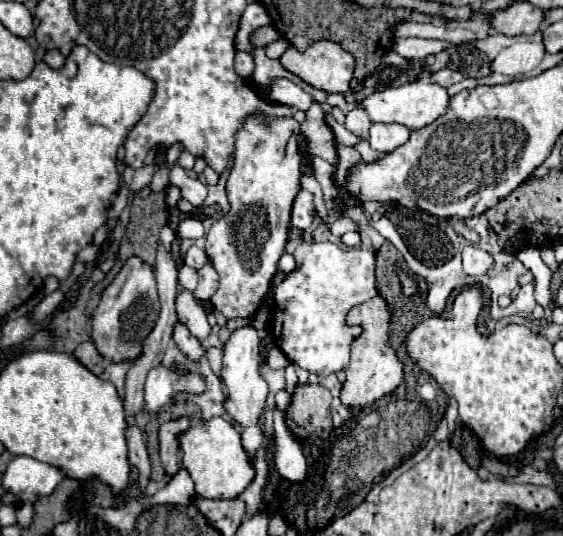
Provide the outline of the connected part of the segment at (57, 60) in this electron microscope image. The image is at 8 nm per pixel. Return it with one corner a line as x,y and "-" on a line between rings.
58,50
47,51
44,56
44,61
53,69
63,67
65,58

